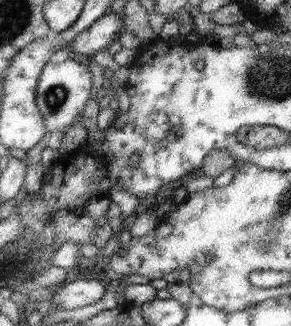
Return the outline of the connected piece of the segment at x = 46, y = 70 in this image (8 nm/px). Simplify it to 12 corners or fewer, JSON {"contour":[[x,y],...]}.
{"contour":[[73,58],[43,66],[35,103],[46,133],[70,125],[93,89]]}

